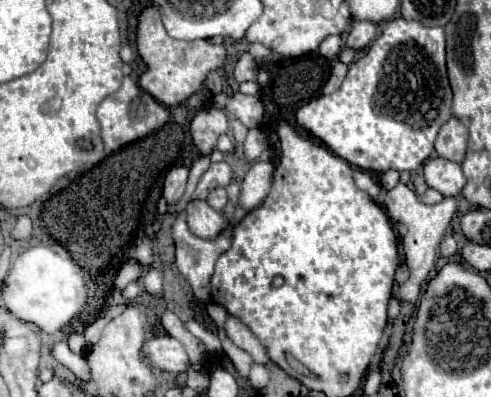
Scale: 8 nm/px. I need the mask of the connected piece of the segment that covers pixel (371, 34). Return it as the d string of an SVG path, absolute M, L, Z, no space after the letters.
M353 21L353 29L347 37L347 45L353 47L355 51L361 51L375 39L377 31L379 27L373 21Z

